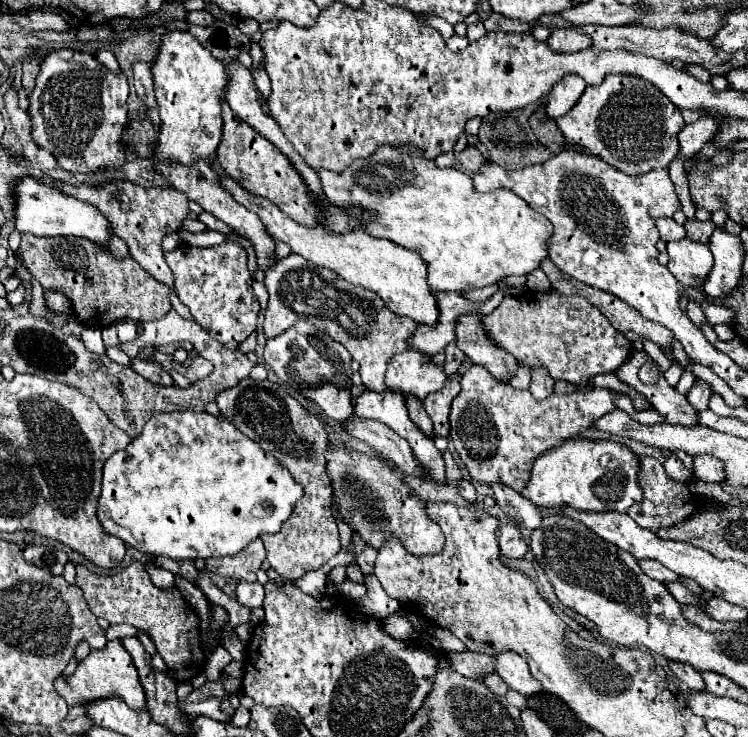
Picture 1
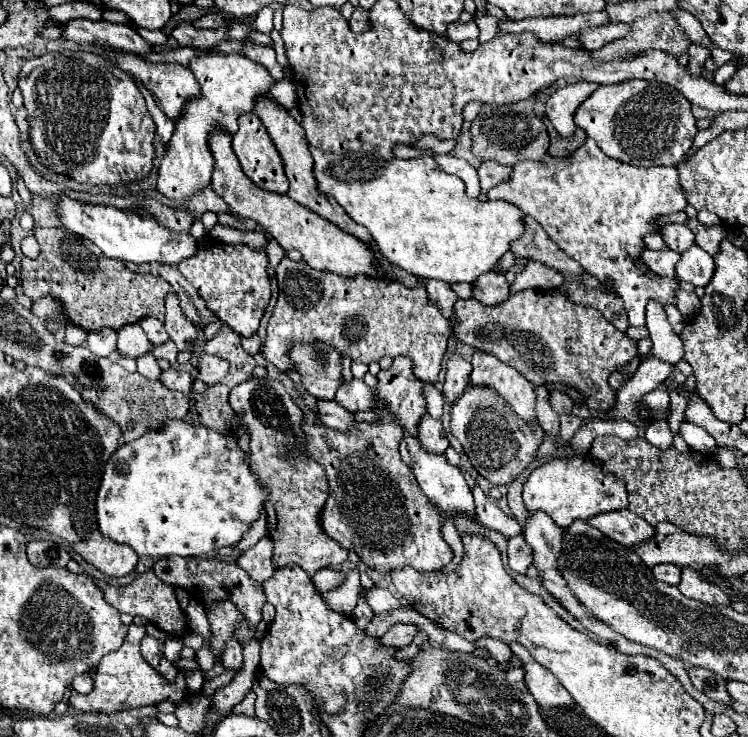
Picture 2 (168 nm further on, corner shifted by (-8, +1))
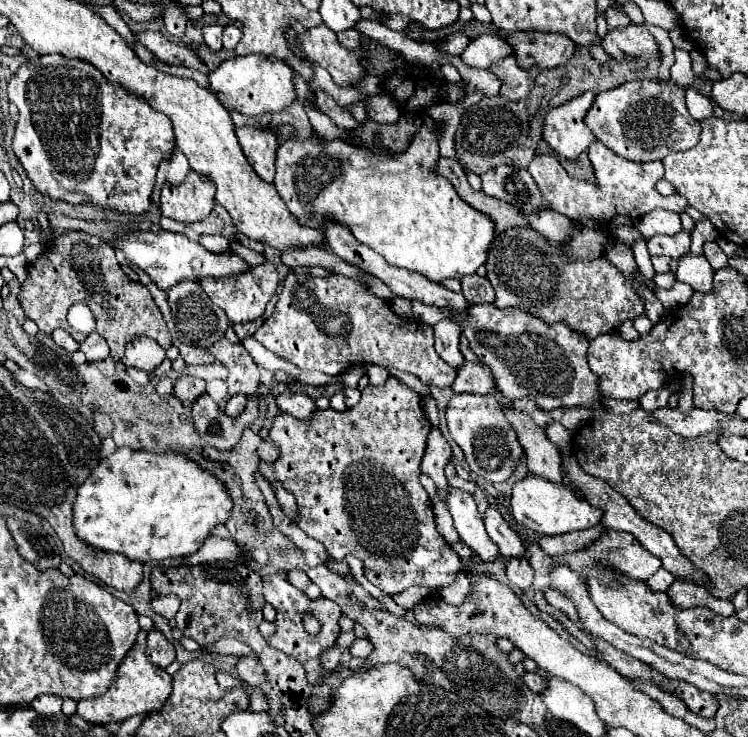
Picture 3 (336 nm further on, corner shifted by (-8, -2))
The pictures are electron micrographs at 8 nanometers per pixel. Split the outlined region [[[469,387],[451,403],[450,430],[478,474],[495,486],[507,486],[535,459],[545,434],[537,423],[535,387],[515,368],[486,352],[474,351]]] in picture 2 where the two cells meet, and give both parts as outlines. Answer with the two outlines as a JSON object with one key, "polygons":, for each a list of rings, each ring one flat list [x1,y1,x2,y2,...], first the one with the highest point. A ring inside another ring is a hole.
{"polygons":[[[474,351,471,360,473,370,469,373,469,387,492,389,497,395,500,395,501,399,504,399,505,403,508,403,512,411,516,412,521,420,524,420,529,427,535,427,538,424,536,415,537,396,533,384,529,384,528,380,525,380,515,368,504,364,495,356,488,355,486,352]],[[467,387,458,400,451,403,450,430,468,456,478,474,495,486,507,486,524,472,535,459,545,434,539,425,529,427,508,403,486,387]]]}

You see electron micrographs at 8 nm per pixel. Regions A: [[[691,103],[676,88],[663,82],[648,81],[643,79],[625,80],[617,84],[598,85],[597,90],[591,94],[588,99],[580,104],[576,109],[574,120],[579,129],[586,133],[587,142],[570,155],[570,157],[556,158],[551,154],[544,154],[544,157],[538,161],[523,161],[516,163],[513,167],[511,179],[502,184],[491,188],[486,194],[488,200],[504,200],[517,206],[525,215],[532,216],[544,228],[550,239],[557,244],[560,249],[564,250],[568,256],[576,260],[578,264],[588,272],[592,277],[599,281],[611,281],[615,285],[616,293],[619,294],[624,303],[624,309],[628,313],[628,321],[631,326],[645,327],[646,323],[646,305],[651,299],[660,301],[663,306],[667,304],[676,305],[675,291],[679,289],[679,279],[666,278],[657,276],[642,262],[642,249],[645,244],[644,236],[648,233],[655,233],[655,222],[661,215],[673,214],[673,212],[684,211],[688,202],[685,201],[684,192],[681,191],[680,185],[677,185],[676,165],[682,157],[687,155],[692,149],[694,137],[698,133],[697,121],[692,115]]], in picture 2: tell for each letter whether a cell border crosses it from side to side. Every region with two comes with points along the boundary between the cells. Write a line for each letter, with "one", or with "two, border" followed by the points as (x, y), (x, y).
A: two, border (587, 138), (592, 139), (607, 155), (625, 163), (642, 167), (652, 164), (675, 167)

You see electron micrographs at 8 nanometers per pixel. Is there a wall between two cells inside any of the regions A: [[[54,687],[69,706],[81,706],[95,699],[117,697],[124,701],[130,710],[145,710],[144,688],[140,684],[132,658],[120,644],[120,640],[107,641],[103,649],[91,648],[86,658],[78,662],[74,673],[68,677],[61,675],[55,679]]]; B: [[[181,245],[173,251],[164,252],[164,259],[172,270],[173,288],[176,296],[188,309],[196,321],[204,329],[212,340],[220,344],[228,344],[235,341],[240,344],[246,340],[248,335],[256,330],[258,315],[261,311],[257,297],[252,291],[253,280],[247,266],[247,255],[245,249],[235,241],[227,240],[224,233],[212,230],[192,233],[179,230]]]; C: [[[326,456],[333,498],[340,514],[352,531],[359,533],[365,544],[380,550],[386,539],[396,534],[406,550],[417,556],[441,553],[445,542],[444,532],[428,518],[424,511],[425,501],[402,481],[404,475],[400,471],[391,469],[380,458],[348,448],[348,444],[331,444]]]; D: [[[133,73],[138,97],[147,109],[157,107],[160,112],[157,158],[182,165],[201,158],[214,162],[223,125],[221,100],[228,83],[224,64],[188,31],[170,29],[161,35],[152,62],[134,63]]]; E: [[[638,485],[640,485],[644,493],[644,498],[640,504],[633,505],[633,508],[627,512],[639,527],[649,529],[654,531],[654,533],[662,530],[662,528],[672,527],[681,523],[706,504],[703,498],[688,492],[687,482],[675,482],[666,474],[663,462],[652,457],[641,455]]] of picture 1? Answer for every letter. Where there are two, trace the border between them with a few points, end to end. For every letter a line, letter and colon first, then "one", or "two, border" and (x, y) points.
A: one
B: two, border (226, 240), (212, 246), (192, 246), (182, 243)
C: one
D: two, border (150, 63), (149, 68), (157, 106)
E: one

